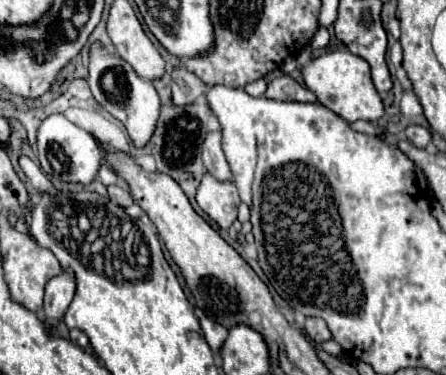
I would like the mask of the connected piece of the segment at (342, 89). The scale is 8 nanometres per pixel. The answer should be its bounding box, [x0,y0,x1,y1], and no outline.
[297,45,383,123]

